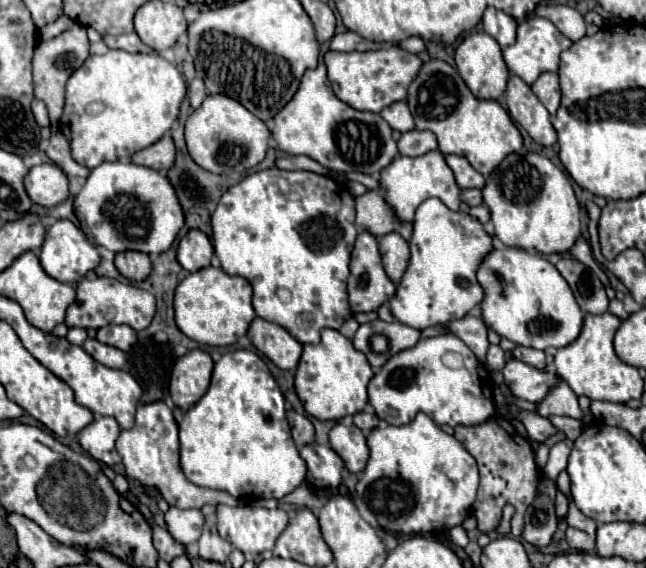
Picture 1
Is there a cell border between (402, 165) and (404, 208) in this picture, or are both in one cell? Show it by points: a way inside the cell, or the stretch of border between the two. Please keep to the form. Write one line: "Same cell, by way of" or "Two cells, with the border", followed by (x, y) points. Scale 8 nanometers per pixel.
Same cell, by way of (395, 187)

